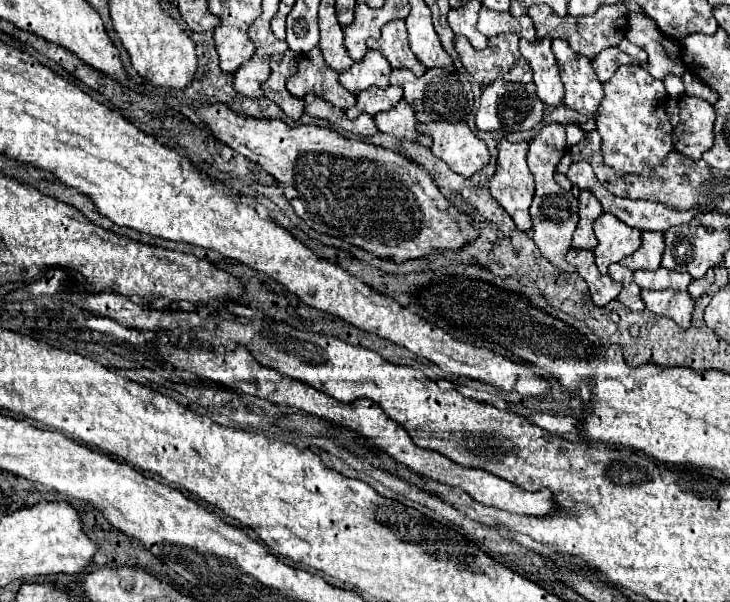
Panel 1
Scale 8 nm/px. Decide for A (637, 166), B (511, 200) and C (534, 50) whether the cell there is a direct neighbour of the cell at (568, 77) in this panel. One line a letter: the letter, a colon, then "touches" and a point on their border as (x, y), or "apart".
A: touches (601, 101)
B: apart
C: touches (558, 70)

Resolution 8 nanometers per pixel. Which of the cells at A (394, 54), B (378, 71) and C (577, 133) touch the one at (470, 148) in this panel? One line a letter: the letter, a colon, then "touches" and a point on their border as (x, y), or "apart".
A: apart
B: apart
C: apart

